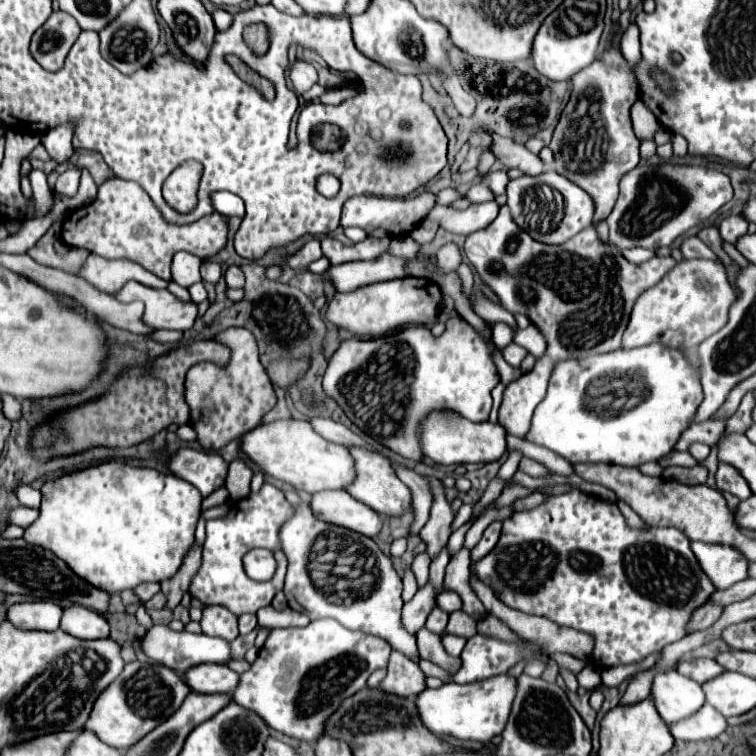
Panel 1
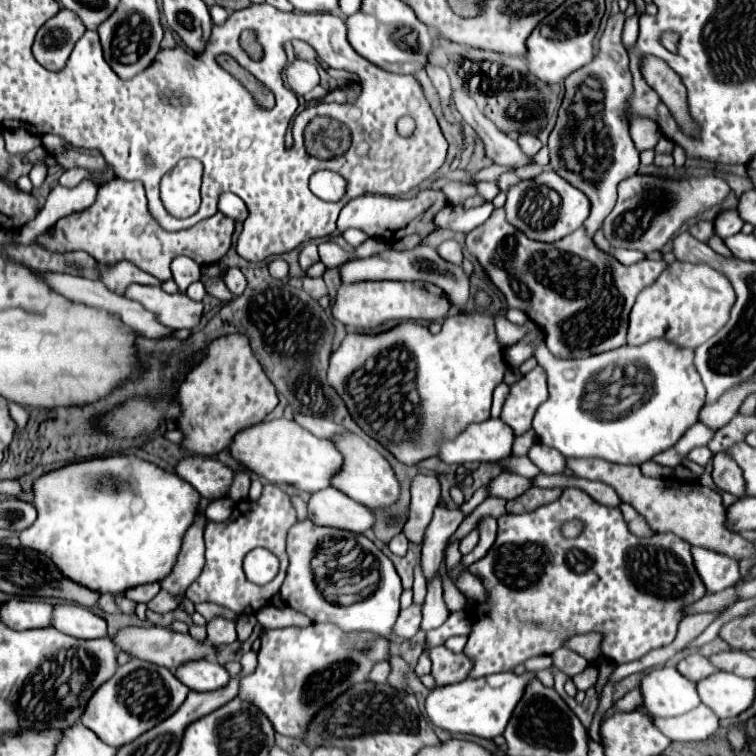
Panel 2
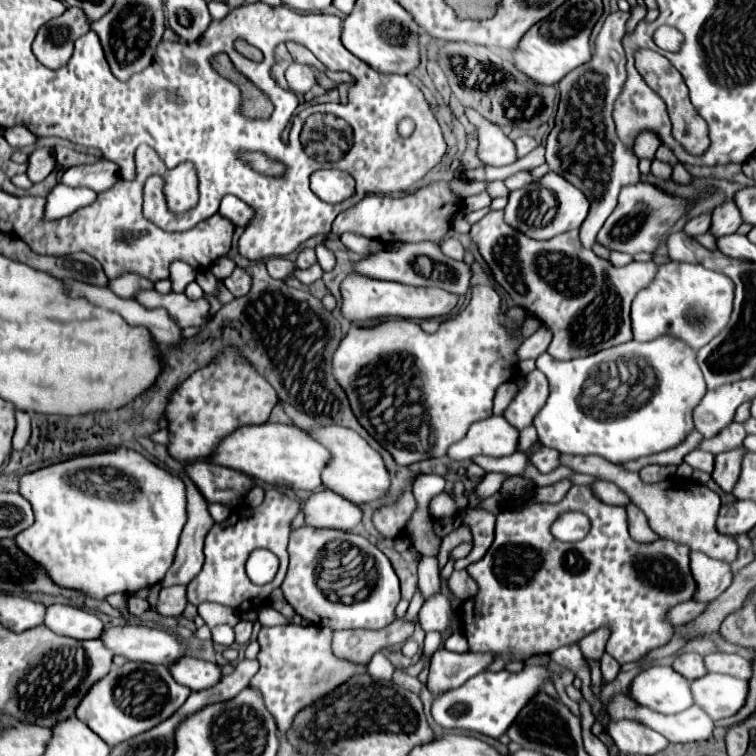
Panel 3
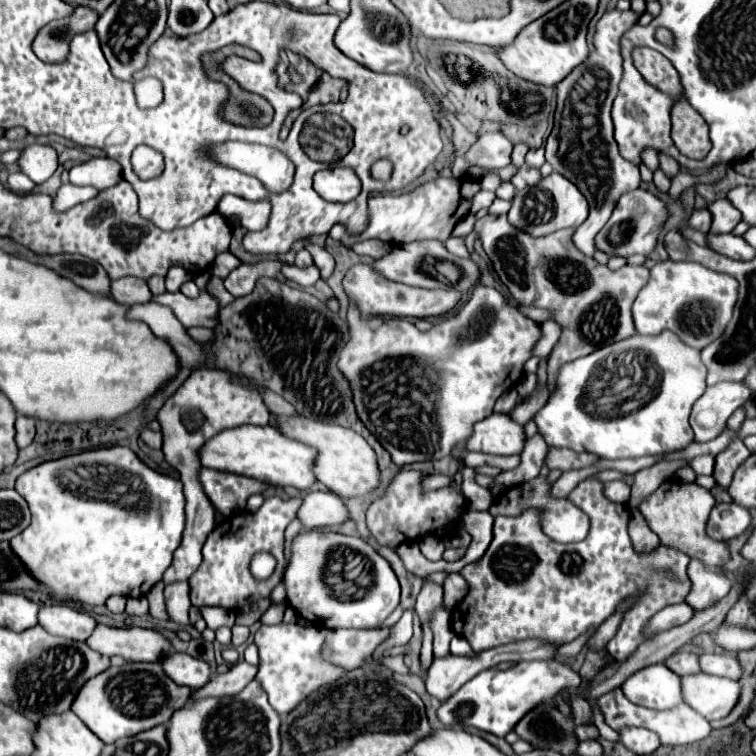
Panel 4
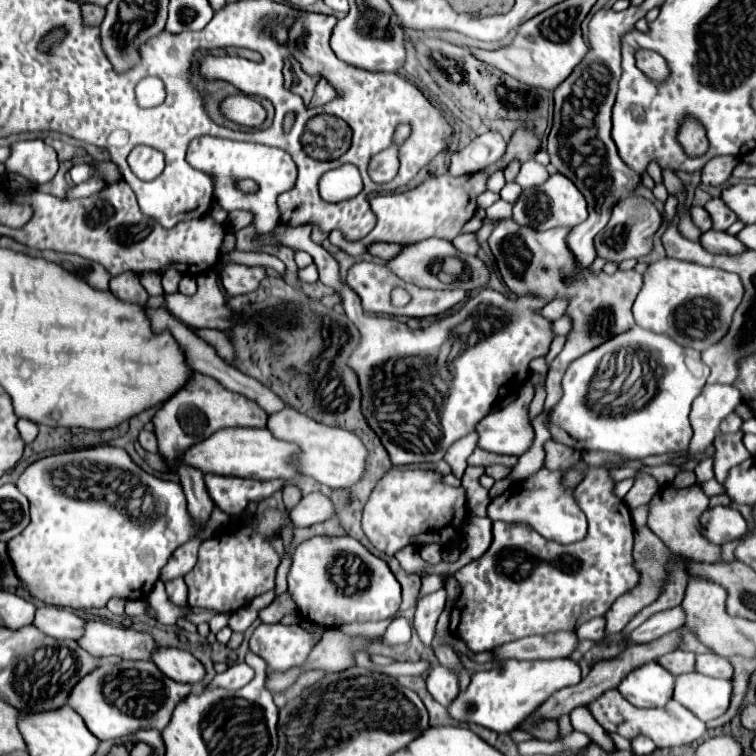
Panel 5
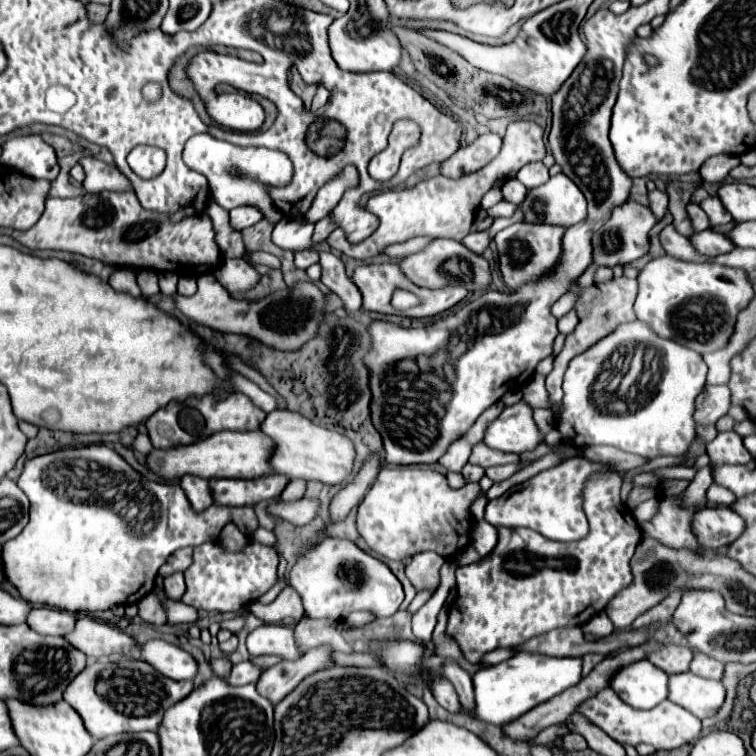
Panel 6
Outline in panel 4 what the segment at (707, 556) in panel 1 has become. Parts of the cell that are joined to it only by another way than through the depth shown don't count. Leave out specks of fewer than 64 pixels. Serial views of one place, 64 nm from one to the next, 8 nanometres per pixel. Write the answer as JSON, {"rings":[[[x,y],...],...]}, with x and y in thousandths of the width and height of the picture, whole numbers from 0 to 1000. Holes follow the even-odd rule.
{"rings":[[[923,738],[913,741],[910,762],[915,767],[915,783],[910,786],[907,796],[923,807],[931,807],[931,804],[947,799],[947,794],[952,794],[963,786],[963,775],[968,775],[968,767],[958,757],[958,751],[934,749]]]}

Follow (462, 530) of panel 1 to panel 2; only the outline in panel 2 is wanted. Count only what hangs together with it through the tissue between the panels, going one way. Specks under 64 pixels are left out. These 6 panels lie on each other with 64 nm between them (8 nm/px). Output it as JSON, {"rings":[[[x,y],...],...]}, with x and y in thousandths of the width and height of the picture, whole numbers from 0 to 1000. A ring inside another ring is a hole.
{"rings":[[[606,714],[603,717],[598,717],[593,725],[590,725],[590,751],[598,751],[608,738],[611,738],[611,733],[608,733],[608,728],[606,728]]]}

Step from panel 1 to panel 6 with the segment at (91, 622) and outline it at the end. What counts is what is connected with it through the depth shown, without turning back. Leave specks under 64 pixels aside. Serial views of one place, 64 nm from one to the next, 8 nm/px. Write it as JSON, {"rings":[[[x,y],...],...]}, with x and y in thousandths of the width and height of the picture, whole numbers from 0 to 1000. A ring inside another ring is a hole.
{"rings":[[[50,802],[37,815],[37,828],[53,839],[66,841],[87,841],[101,828],[101,812],[74,807],[66,802]]]}

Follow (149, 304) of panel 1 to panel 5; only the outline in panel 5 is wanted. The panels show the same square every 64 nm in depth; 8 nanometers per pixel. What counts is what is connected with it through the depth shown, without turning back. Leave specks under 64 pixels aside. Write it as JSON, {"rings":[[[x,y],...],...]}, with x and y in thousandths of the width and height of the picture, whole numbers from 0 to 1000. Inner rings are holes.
{"rings":[[[286,362],[262,368],[262,386],[243,392],[238,386],[217,389],[222,410],[254,434],[302,434],[302,405],[286,378]]]}

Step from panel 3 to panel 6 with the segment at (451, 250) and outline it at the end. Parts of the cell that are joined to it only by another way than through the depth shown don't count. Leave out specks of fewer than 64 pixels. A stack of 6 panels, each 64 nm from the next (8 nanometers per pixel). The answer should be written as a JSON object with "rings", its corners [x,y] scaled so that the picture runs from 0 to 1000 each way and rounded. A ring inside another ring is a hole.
{"rings":[[[622,307],[622,310],[616,310],[611,317],[608,317],[622,333],[627,333],[627,336],[638,336],[640,331],[643,331],[643,325],[646,325],[646,307]]]}

